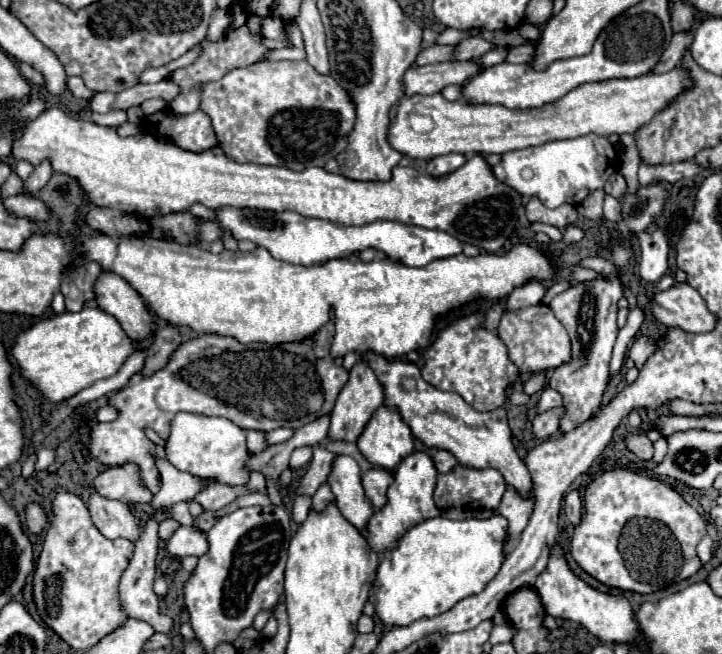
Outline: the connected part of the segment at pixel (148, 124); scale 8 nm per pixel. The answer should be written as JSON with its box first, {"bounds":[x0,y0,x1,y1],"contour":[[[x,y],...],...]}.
{"bounds":[140,108,218,152],"contour":[[[166,108],[154,114],[146,114],[140,126],[144,132],[170,140],[178,148],[190,152],[204,152],[218,144],[212,122],[202,110],[182,116]]]}

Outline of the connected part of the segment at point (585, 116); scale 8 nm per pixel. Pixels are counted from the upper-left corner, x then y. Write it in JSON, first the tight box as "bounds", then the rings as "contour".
{"bounds":[388,68,684,160],"contour":[[[680,68],[660,76],[644,74],[628,80],[604,80],[596,84],[582,84],[570,90],[556,102],[540,108],[506,108],[500,104],[470,104],[466,100],[450,102],[442,94],[410,96],[398,104],[396,118],[388,126],[388,142],[394,150],[416,160],[430,160],[434,156],[462,152],[462,154],[504,154],[510,150],[540,146],[552,140],[578,138],[586,134],[610,136],[636,132],[648,124],[676,92],[684,88]]]}

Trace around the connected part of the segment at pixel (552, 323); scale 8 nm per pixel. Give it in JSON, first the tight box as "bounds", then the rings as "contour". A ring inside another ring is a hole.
{"bounds":[498,304,572,374],"contour":[[[536,304],[536,306],[528,306],[520,310],[506,310],[498,326],[498,336],[508,346],[510,360],[518,366],[520,374],[554,370],[572,360],[570,336],[546,304]]]}

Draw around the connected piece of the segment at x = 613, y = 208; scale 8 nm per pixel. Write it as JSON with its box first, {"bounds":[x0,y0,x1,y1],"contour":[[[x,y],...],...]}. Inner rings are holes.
{"bounds":[604,196,620,220],"contour":[[[604,196],[604,220],[620,220],[620,202],[612,196]]]}

